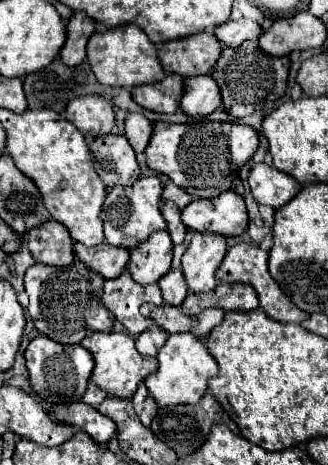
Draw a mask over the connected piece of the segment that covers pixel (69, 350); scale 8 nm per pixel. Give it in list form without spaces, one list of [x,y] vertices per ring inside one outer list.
[[[38,335],[26,347],[24,357],[26,357],[26,367],[28,367],[30,387],[40,399],[44,399],[48,403],[72,403],[72,401],[82,399],[90,373],[94,369],[94,359],[84,347],[60,345],[44,335]]]

